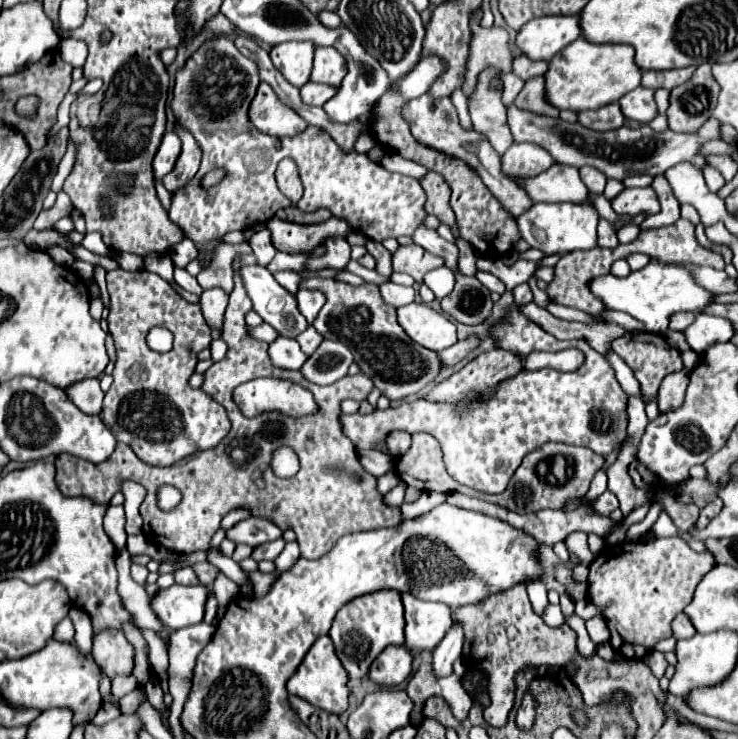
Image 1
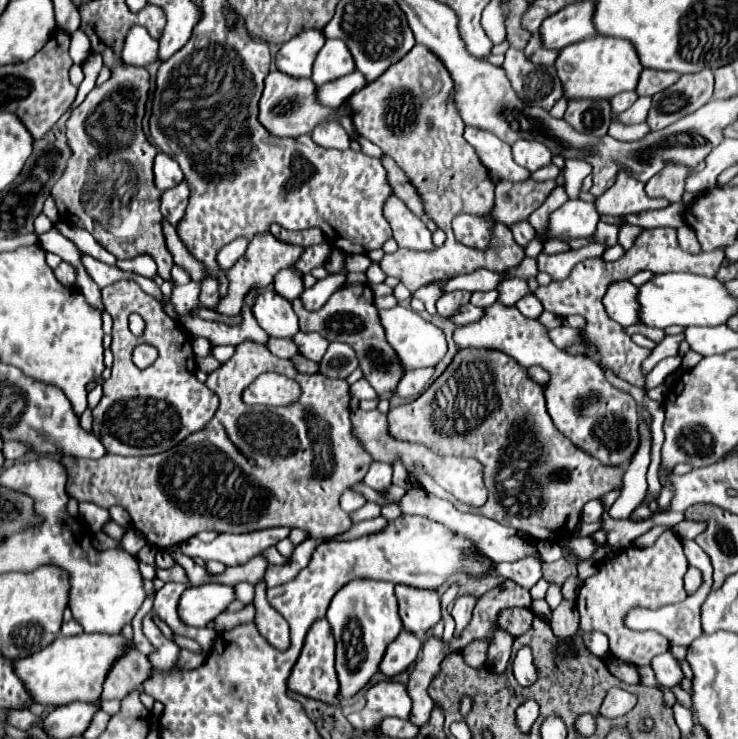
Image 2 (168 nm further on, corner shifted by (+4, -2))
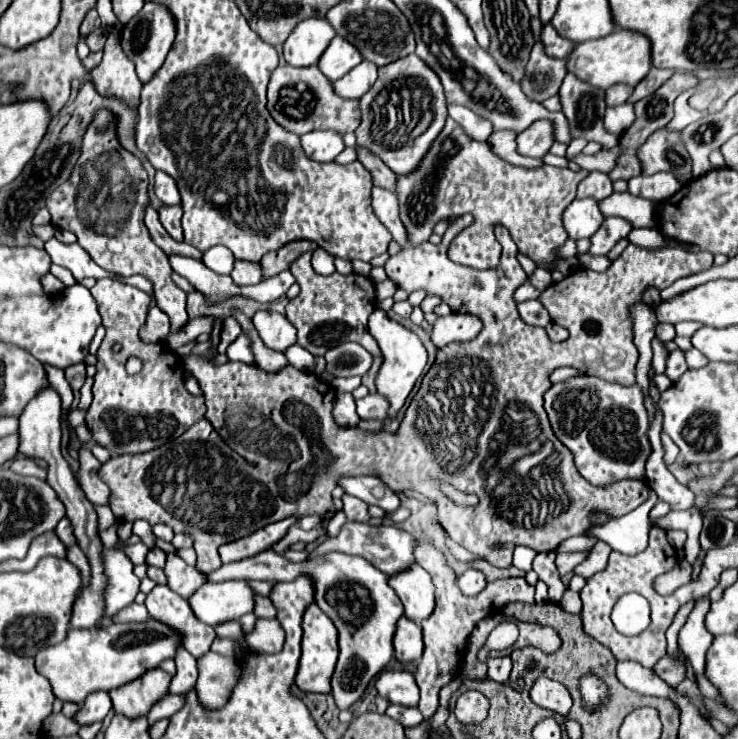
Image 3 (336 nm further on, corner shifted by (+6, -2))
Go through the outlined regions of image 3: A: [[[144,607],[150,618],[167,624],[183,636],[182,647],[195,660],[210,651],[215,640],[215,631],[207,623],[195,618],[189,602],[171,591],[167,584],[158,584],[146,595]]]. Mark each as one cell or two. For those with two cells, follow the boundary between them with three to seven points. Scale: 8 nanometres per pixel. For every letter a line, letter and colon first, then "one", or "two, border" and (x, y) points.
A: one

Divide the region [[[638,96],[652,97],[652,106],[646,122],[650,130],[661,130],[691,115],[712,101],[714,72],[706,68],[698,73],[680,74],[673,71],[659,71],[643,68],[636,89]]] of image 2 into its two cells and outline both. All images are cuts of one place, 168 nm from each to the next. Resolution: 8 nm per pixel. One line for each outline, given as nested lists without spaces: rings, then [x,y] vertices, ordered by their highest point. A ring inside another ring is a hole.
[[[643,68],[640,80],[635,92],[638,96],[656,95],[659,91],[664,91],[671,87],[681,77],[680,73],[673,71],[659,71],[656,69]]]
[[[706,68],[698,73],[681,74],[668,89],[652,96],[646,122],[650,130],[661,130],[691,115],[712,101],[714,72]]]

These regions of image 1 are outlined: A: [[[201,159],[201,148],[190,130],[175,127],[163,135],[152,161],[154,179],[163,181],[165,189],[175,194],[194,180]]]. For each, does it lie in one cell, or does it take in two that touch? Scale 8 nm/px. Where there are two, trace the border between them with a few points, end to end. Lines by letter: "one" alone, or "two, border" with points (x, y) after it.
A: two, border (174, 129), (181, 142), (180, 153), (172, 169), (160, 179)

